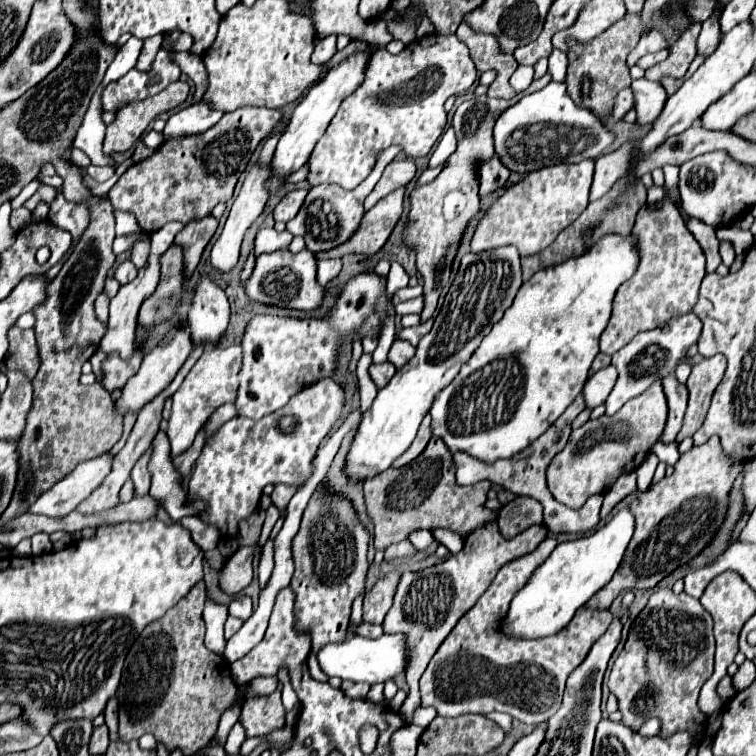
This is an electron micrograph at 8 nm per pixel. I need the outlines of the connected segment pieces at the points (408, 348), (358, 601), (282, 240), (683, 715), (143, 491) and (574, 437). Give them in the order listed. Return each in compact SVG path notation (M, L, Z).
M395 341L393 347L391 347L391 351L389 351L387 361L399 369L399 367L403 367L413 355L415 355L415 347L413 347L411 343L407 343L407 341Z
M365 593L359 595L353 602L351 616L350 616L350 624L353 626L357 626L363 622L363 598Z
M259 229L257 239L255 239L255 255L285 249L285 247L289 247L291 239L293 239L293 235L289 231L277 233L275 229Z
M671 589L655 591L647 607L633 621L629 639L609 675L609 689L619 701L623 725L639 731L643 721L653 717L655 707L663 735L701 731L705 715L697 707L697 697L701 685L713 673L713 655L713 621L701 603L685 593L675 595Z
M147 449L141 459L135 463L133 471L131 471L131 479L135 483L135 495L143 497L149 493L149 483L151 483L151 475L147 471L147 455L151 455L151 449Z
M667 375L663 379L663 387L661 383L651 385L643 395L639 395L639 399L627 401L615 415L611 417L603 415L599 419L587 421L583 427L571 433L563 451L557 453L547 467L547 487L551 495L559 503L571 509L579 509L591 495L607 491L617 481L619 475L623 475L625 471L627 473L635 471L639 467L639 463L649 453L651 445L659 441L661 433L665 433L661 437L661 443L671 443L675 439L683 423L685 407L687 407L687 387L681 385L675 379L675 375Z

